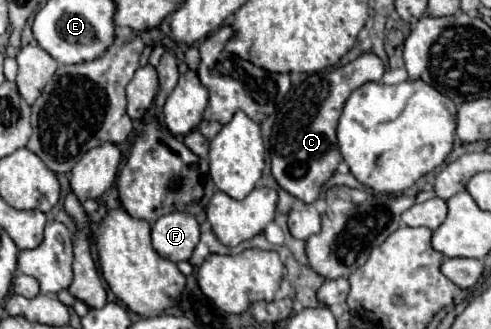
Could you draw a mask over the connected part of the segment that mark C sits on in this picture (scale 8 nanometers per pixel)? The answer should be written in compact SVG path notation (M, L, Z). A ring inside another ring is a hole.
M362 54L354 62L310 74L280 106L270 140L270 164L276 182L296 196L298 200L312 204L318 200L320 190L326 180L332 178L338 164L342 162L336 126L348 96L366 82L380 82L384 74L384 64L374 54Z

